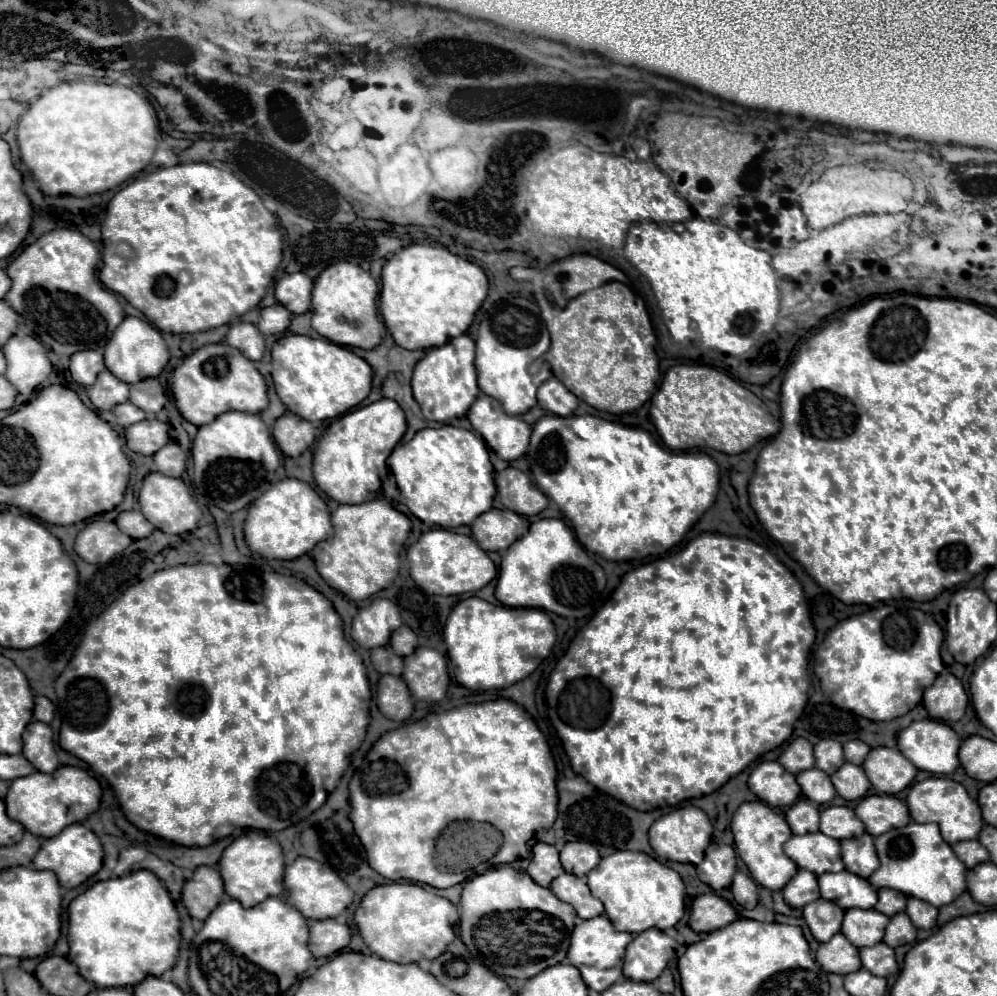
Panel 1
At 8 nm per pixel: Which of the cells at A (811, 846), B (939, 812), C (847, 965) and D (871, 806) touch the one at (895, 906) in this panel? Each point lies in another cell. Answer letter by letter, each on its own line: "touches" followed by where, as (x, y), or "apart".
A: apart
B: apart
C: apart
D: apart

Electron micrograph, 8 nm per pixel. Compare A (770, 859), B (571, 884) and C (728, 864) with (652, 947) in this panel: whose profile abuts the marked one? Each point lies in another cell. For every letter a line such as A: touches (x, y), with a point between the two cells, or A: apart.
A: apart
B: apart
C: apart

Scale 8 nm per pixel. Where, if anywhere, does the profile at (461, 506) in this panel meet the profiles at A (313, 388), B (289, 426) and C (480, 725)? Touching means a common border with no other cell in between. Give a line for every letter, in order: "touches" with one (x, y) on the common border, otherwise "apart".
A: apart
B: apart
C: apart

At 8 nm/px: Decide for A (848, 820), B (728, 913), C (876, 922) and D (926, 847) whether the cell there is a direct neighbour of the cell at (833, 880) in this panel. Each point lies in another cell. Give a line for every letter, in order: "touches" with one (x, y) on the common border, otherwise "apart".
A: apart
B: apart
C: touches (859, 907)
D: touches (871, 885)

